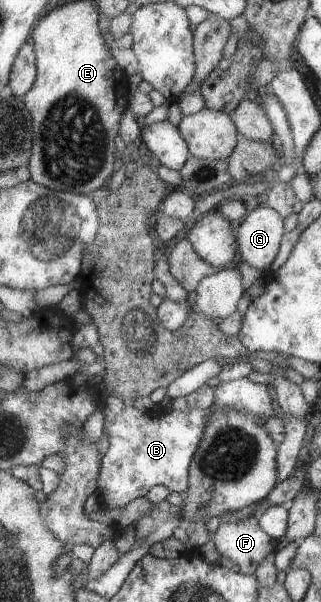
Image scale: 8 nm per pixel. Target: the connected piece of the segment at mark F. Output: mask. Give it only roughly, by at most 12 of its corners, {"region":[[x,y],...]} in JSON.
{"region":[[258,516],[220,523],[212,540],[244,575],[274,551]]}

